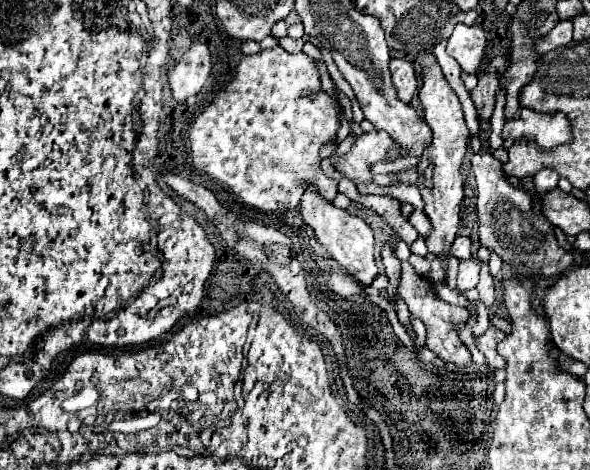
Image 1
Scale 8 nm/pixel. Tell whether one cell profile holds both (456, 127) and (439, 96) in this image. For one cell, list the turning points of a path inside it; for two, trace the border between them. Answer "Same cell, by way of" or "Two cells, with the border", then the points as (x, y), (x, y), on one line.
Same cell, by way of (444, 112)

